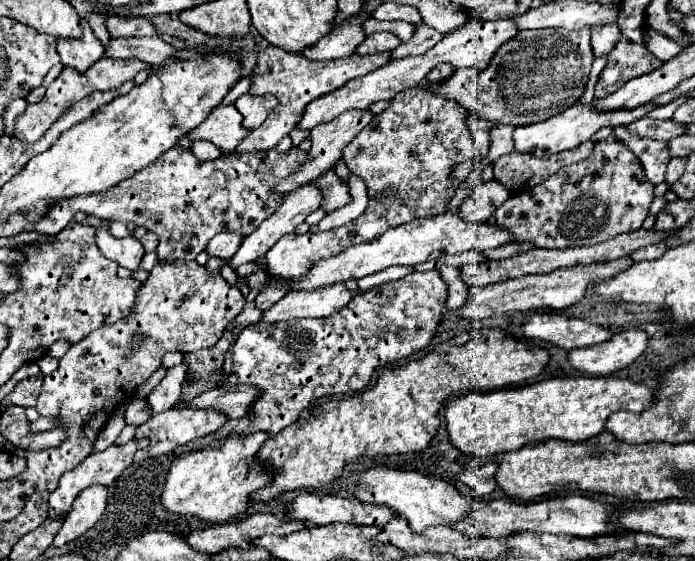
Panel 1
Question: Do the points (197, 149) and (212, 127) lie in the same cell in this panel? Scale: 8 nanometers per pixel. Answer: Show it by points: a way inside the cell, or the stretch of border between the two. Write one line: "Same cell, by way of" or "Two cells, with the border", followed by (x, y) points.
Two cells, with the border (190, 142), (194, 142), (197, 140), (211, 141), (212, 143), (214, 143), (214, 145), (216, 145), (216, 147), (219, 147), (223, 151), (224, 155)

